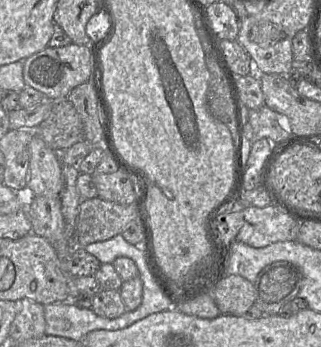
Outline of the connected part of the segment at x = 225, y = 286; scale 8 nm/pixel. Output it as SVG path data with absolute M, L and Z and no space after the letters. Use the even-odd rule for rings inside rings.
M225 275L215 285L212 295L225 315L244 316L255 303L254 284L240 275Z

